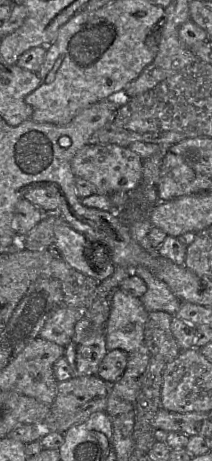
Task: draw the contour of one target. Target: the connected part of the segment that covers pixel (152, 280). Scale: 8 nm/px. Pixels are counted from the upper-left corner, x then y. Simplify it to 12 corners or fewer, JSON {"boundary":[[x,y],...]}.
{"boundary":[[143,266],[130,271],[143,279],[140,299],[148,312],[177,314],[182,302]]}

